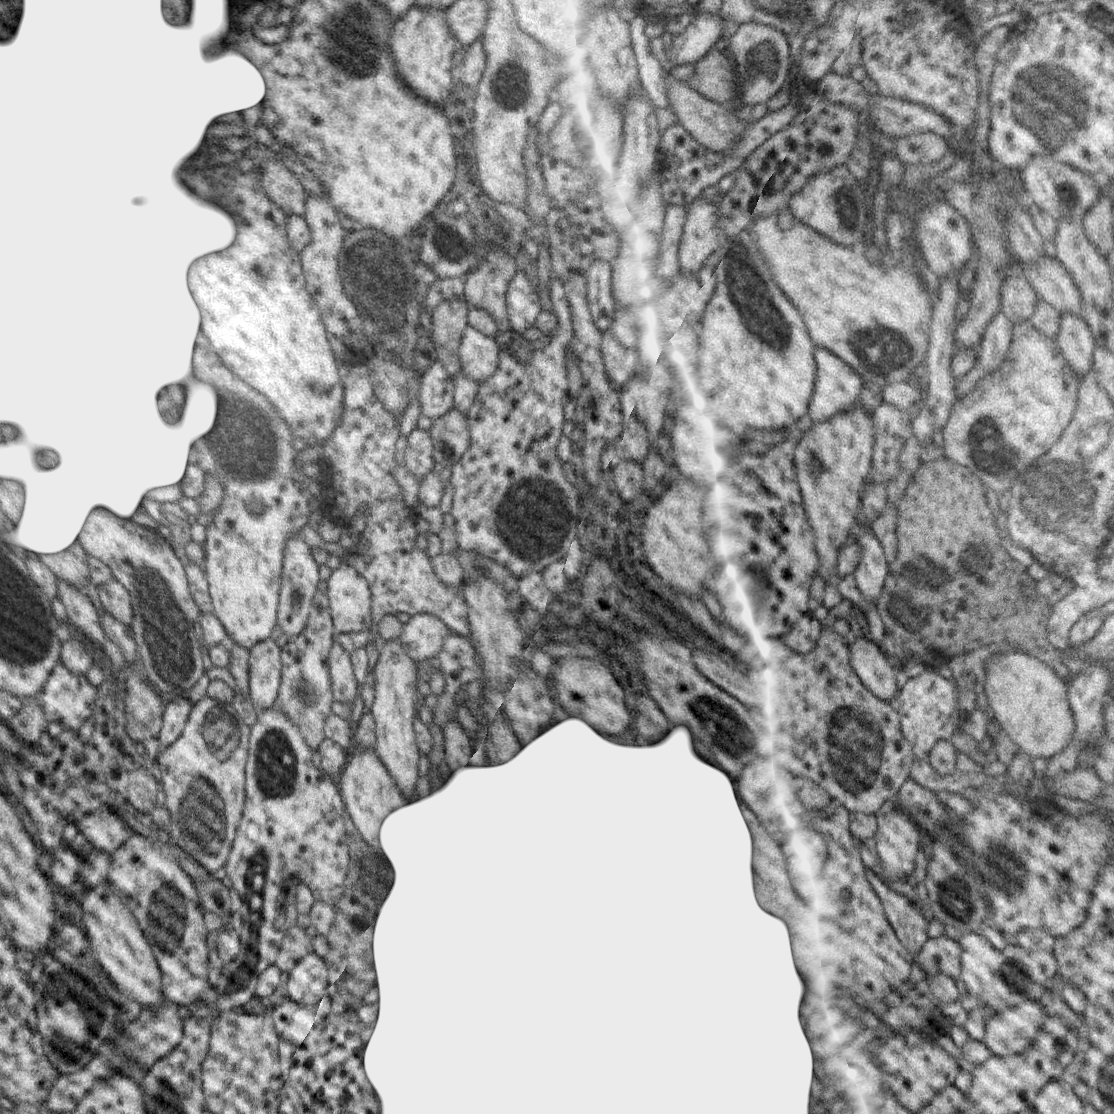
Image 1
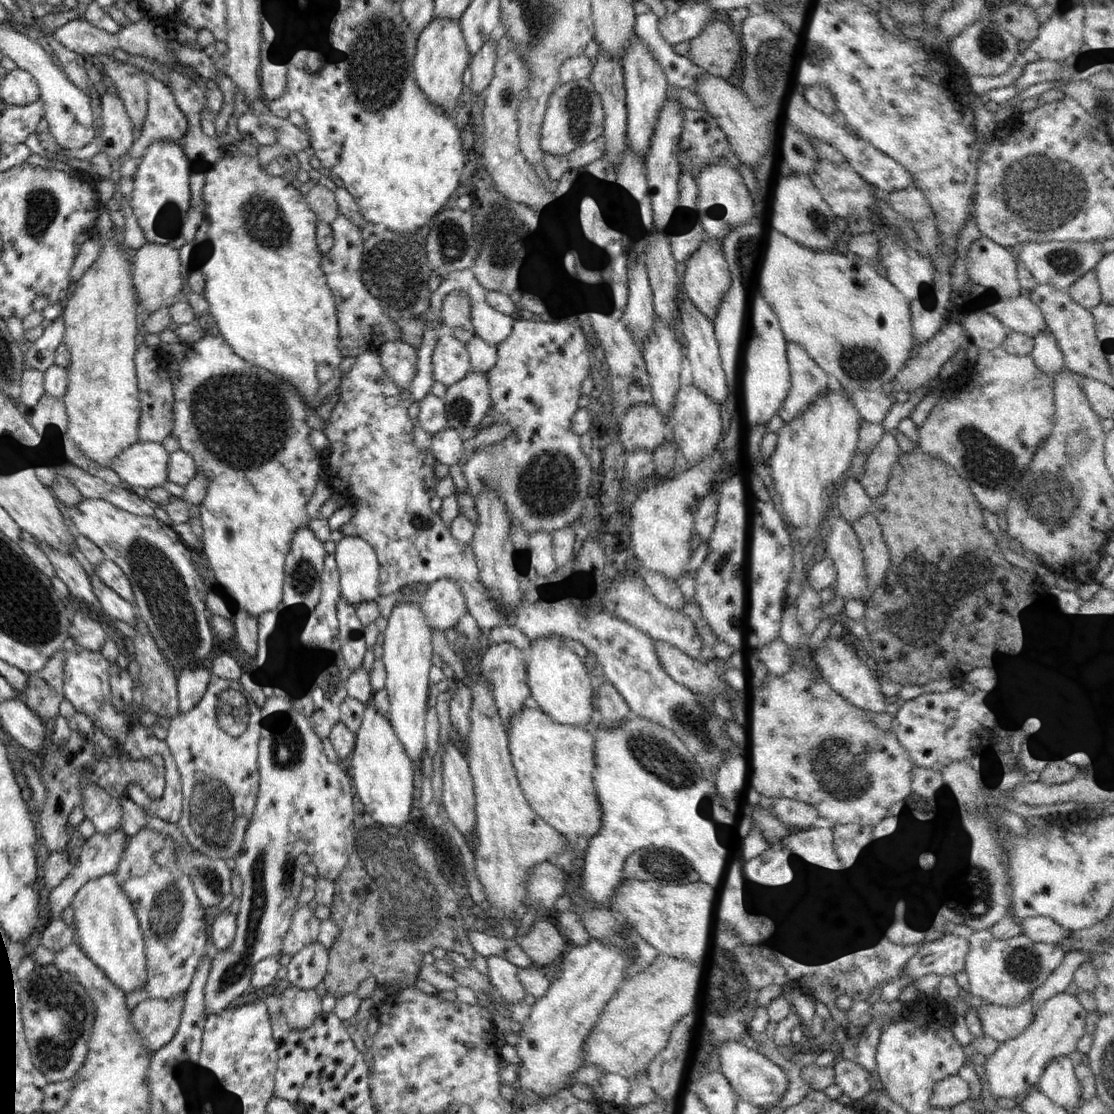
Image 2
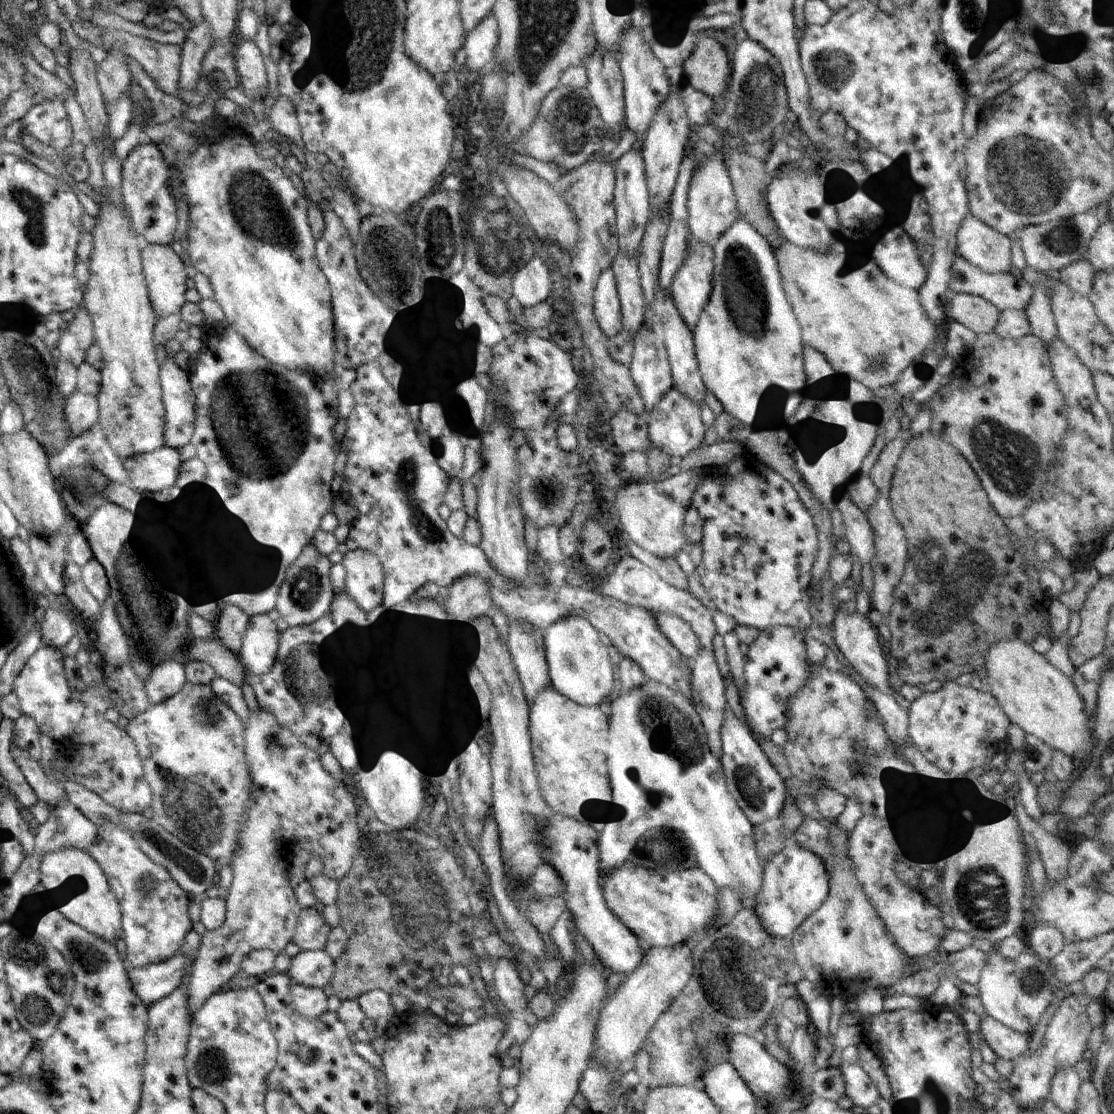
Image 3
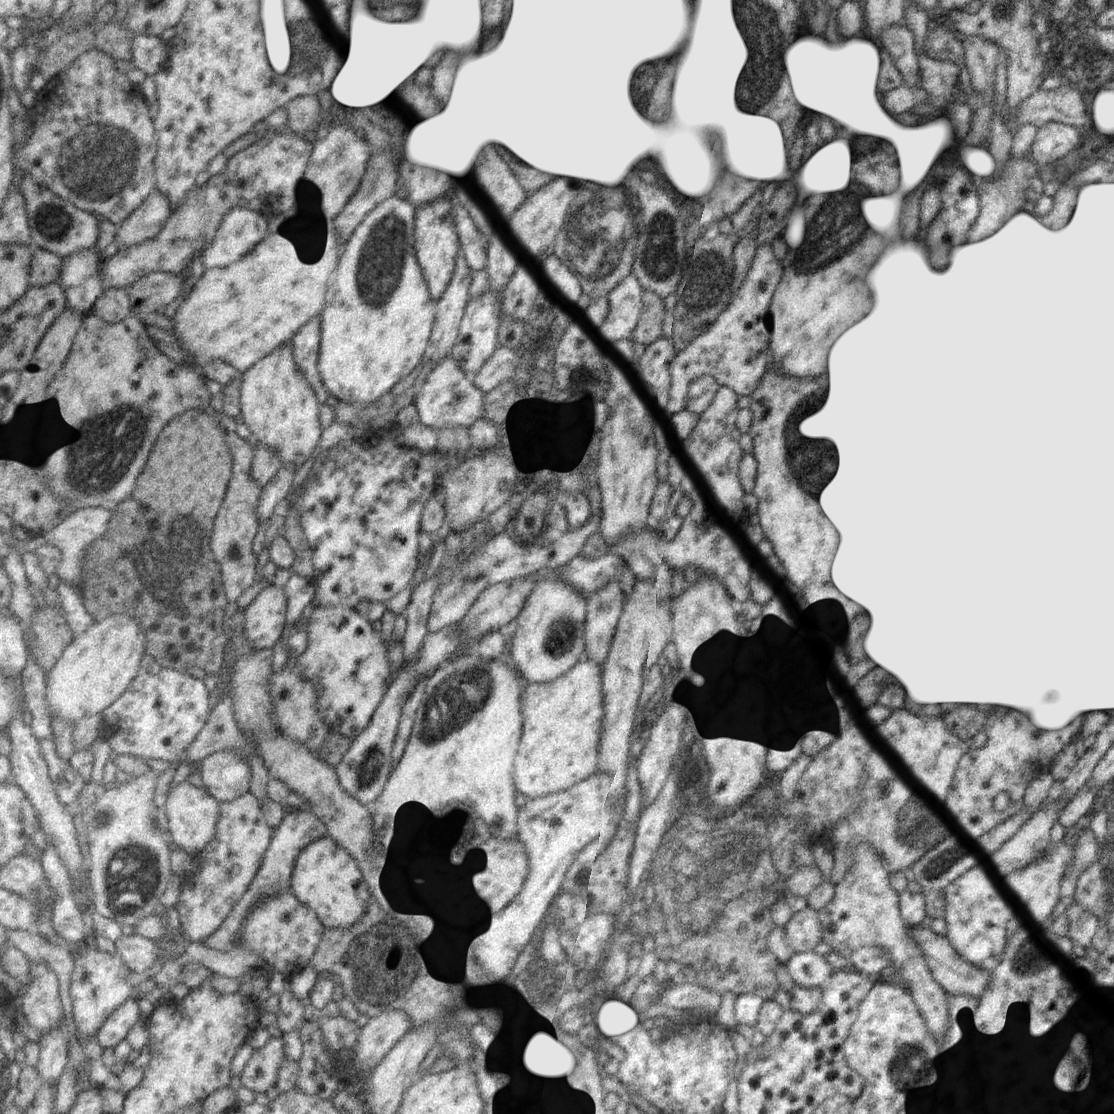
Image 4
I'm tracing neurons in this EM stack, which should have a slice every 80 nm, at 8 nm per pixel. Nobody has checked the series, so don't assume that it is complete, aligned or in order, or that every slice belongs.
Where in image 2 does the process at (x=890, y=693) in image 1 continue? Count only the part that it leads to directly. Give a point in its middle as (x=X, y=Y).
(x=847, y=674)

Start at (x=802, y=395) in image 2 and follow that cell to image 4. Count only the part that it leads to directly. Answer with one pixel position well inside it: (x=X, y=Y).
(x=305, y=343)

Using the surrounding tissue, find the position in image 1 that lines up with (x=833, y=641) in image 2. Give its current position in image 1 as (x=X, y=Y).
(x=851, y=624)

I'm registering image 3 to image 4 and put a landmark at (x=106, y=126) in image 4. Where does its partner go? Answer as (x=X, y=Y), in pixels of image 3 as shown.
(x=1018, y=144)

